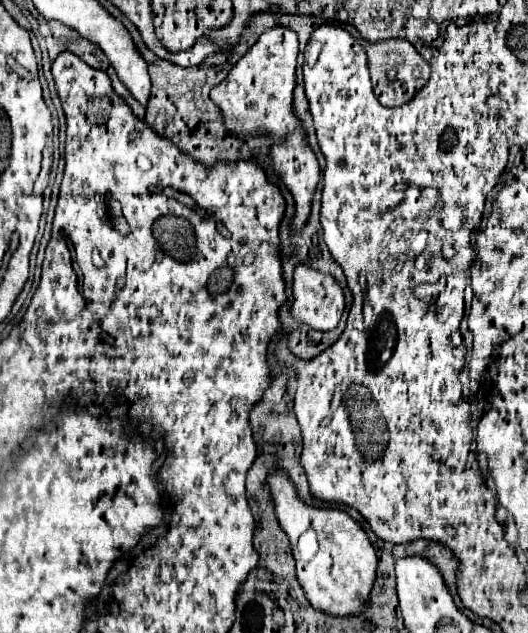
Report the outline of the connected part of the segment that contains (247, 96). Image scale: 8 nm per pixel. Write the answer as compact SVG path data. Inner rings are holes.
M276 26L268 32L264 32L260 36L260 42L256 42L246 52L246 56L242 56L240 62L230 70L226 80L222 80L216 86L216 90L212 92L212 102L222 110L226 126L236 138L242 138L242 132L254 134L256 130L266 130L266 132L272 134L274 144L271 146L269 159L272 162L273 169L280 174L280 178L284 180L284 184L288 186L288 190L292 192L292 196L296 200L296 216L292 220L292 226L300 230L310 216L310 200L312 200L316 184L320 180L320 168L316 154L312 152L308 144L308 138L300 128L300 120L292 112L292 98L294 98L294 86L296 86L296 76L294 76L296 56L298 56L298 36L292 30Z

